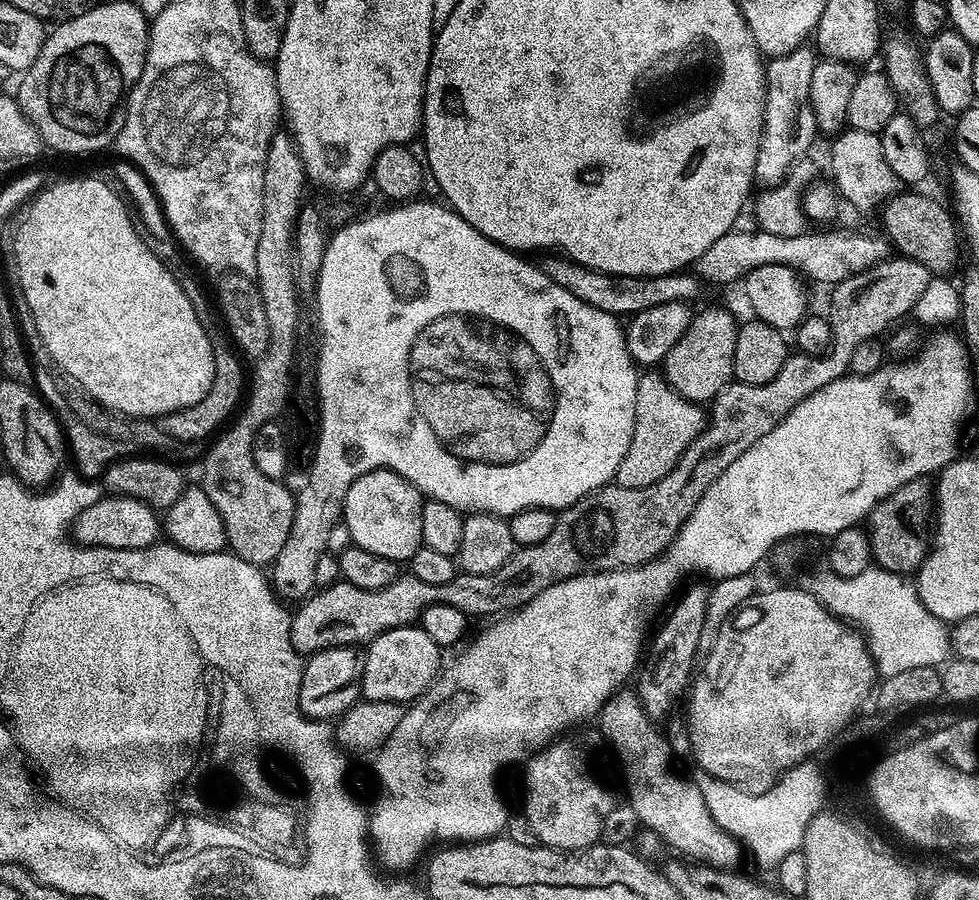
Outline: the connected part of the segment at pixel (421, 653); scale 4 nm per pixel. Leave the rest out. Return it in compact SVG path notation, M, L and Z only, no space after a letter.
M409 626L390 630L367 645L364 674L358 681L359 691L364 700L373 700L379 704L404 706L415 702L431 688L433 680L441 671L440 656L442 650L423 628Z

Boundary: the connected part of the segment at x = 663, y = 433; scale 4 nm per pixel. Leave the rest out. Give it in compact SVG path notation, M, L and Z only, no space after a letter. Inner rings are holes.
M648 370L648 372L639 377L636 382L636 401L634 402L634 438L630 438L630 450L626 450L626 458L622 458L622 462L616 471L615 483L620 484L623 488L649 488L654 486L654 482L658 482L662 478L666 478L666 474L670 474L670 470L676 468L676 463L682 458L682 454L692 445L701 432L706 427L706 412L704 412L699 403L694 400L688 400L682 394L678 394L669 386L663 375L656 370Z

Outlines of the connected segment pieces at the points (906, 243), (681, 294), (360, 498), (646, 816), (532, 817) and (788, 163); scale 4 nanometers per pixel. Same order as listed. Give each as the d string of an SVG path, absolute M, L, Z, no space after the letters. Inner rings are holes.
M904 190L892 197L883 205L884 229L883 235L890 241L891 247L896 248L901 257L918 262L926 266L926 270L937 277L947 277L956 268L956 240L958 244L958 228L954 217L947 207L944 208L932 196L923 196L920 190Z
M548 254L542 261L544 273L550 278L550 282L558 282L562 290L570 290L574 298L582 298L594 310L602 310L606 314L617 318L631 318L637 312L646 310L650 306L673 304L675 302L692 302L696 296L695 275L669 274L667 276L612 276L608 272L599 272L593 268L582 266L578 262L569 260L563 254Z
M389 468L370 470L362 474L346 490L343 527L348 527L348 536L353 545L362 550L370 550L370 554L378 554L382 558L390 558L397 562L411 561L412 555L424 543L422 538L422 506L425 497L420 495L406 478Z
M635 691L617 692L600 711L598 723L624 767L624 780L628 783L627 799L641 825L645 829L648 827L654 835L661 836L689 861L700 861L723 870L735 869L742 853L740 841L714 822L710 810L706 810L706 798L702 798L698 786L687 775L675 776L672 773L672 748L667 738L656 729L659 727L652 717L645 714Z
M553 742L547 748L536 753L527 761L528 793L524 796L522 815L534 826L534 834L538 834L540 844L549 848L561 850L583 850L591 848L600 839L604 820L614 807L614 800L610 793L604 789L604 784L596 780L584 752L572 744Z
M811 47L795 48L785 56L774 56L764 70L764 129L758 146L756 163L757 185L765 189L777 188L799 160L809 155L808 147L818 137L816 119L810 102L810 74L814 74L818 56Z

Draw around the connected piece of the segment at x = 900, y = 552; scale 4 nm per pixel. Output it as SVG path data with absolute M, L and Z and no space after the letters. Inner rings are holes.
M919 476L894 490L866 517L866 531L872 547L872 559L887 572L912 574L924 564L930 551L930 533L934 528L934 484Z

